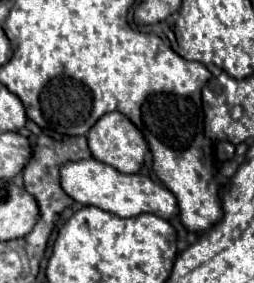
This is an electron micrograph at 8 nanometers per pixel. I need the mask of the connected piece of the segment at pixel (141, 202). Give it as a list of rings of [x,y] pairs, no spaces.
[[[80,159],[80,161],[64,163],[60,167],[60,187],[68,197],[78,201],[80,205],[94,205],[124,219],[140,213],[154,213],[162,219],[170,219],[178,209],[174,195],[164,185],[154,183],[146,175],[138,175],[138,173],[124,175],[114,167],[100,163],[96,159]]]

